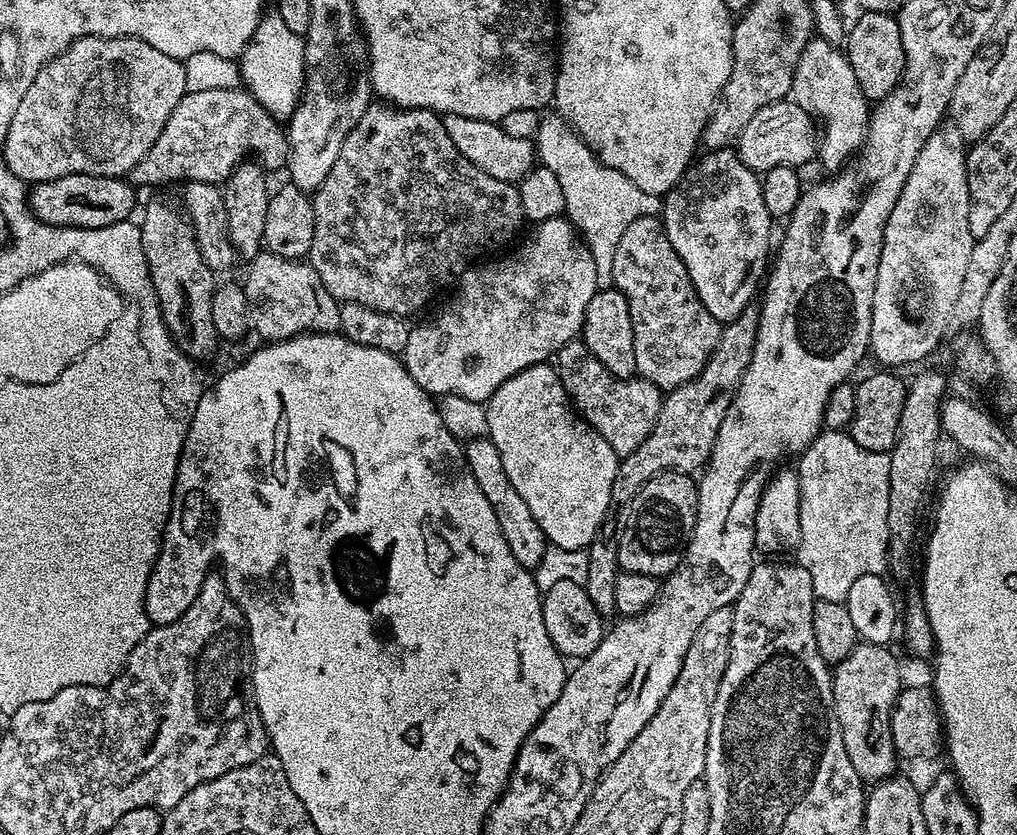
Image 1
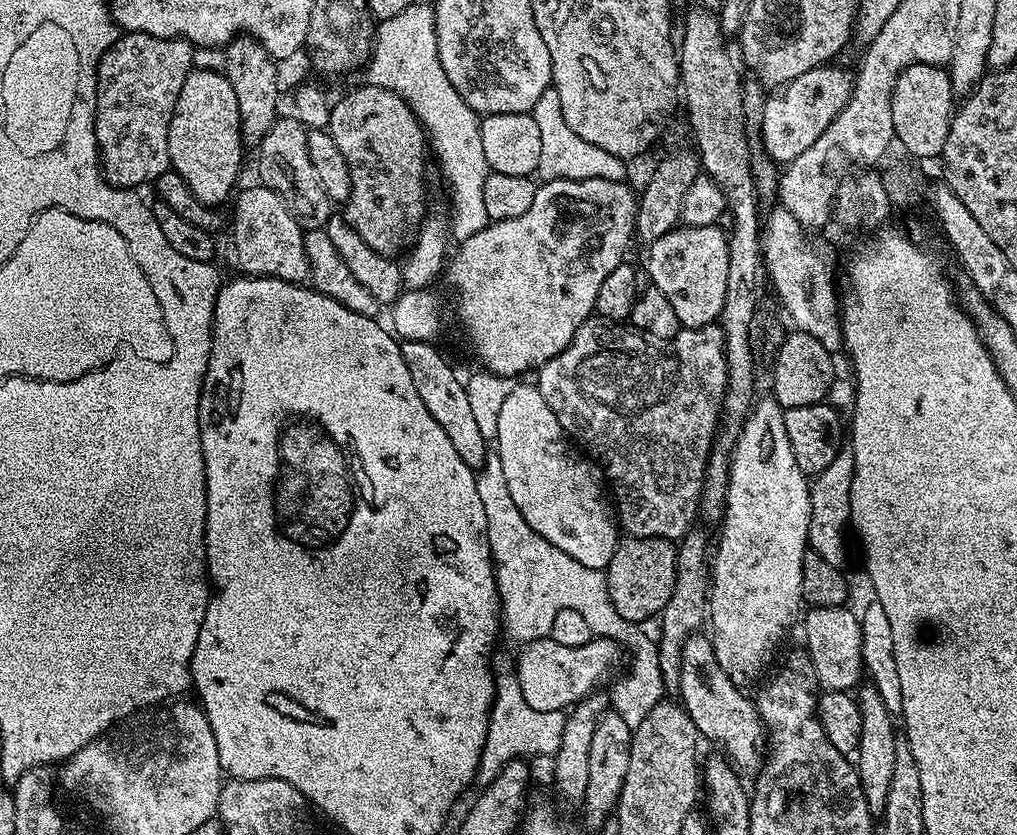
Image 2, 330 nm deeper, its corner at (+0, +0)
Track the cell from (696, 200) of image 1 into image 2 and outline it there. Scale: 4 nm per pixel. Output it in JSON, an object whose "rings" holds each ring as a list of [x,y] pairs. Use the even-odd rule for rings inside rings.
{"rings":[[[677,226],[647,245],[648,276],[651,287],[662,290],[678,314],[681,329],[704,328],[719,321],[722,302],[726,302],[726,277],[730,254],[725,229],[708,226]]]}

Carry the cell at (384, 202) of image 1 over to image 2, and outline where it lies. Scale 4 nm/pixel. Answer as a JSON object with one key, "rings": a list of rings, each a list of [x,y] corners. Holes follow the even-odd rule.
{"rings":[[[370,83],[363,87],[331,105],[326,130],[338,142],[350,172],[350,194],[342,204],[344,220],[362,234],[362,242],[372,250],[395,257],[396,252],[405,251],[410,237],[425,219],[424,159],[430,156],[430,148],[424,145],[424,126],[403,97]]]}

